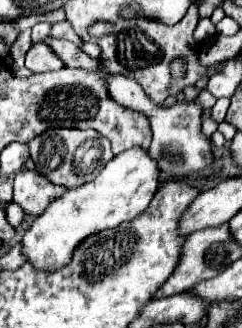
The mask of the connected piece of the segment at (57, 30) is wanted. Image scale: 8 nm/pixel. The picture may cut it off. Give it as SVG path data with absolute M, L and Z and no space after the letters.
M58 22L58 24L54 24L52 26L52 34L50 34L52 38L64 38L64 40L70 40L70 42L74 42L76 46L82 46L82 40L74 34L74 30L72 30L72 26L70 26L70 22Z

